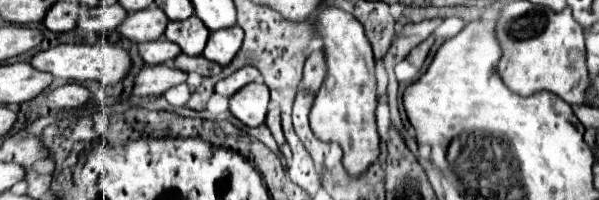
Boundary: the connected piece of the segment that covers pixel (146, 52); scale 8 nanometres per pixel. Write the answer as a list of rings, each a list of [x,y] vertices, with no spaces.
[[[156,39],[156,41],[146,41],[138,43],[138,55],[146,65],[160,65],[166,61],[172,61],[180,53],[178,45],[166,39]]]

